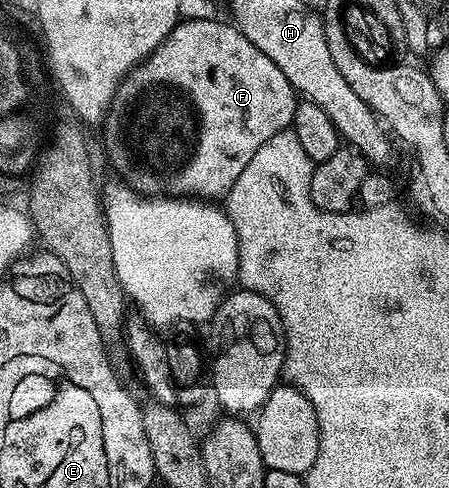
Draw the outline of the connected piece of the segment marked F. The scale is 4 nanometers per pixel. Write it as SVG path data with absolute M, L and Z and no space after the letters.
M213 17L179 21L149 58L123 78L110 103L104 119L106 150L111 164L123 174L119 175L139 195L225 199L260 144L272 140L276 132L291 129L296 105L293 84L237 26L214 21Z

